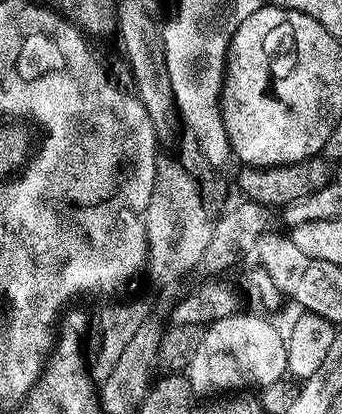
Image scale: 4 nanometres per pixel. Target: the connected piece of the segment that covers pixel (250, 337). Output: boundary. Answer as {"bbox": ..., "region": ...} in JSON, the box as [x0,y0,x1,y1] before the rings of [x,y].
{"bbox":[185,313,287,397],"region":[[[232,313],[229,317],[221,317],[217,321],[206,324],[207,331],[198,336],[195,348],[191,350],[191,357],[187,360],[185,378],[190,385],[192,392],[199,397],[215,397],[220,393],[235,393],[240,389],[251,389],[256,387],[262,389],[270,383],[276,383],[284,374],[287,364],[287,353],[285,350],[285,339],[277,328],[269,322],[263,321],[253,315],[239,315]]]}

